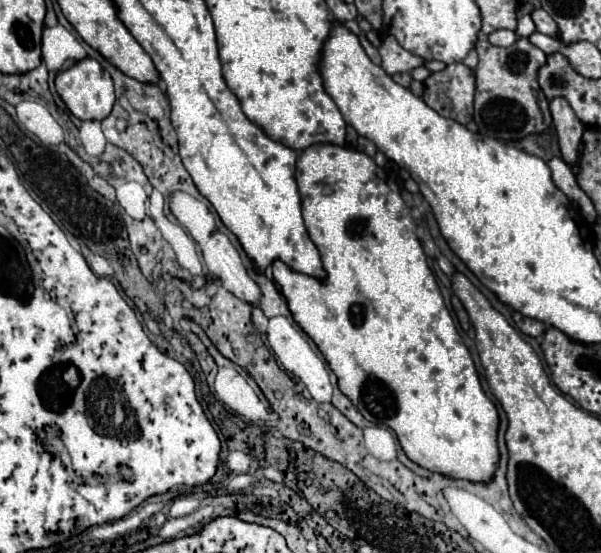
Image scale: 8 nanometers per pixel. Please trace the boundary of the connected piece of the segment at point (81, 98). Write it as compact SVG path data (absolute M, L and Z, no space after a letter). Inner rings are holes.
M84 58L82 62L76 62L72 68L58 72L54 84L68 110L80 120L104 120L112 112L112 104L116 100L114 84L110 74L94 58Z

